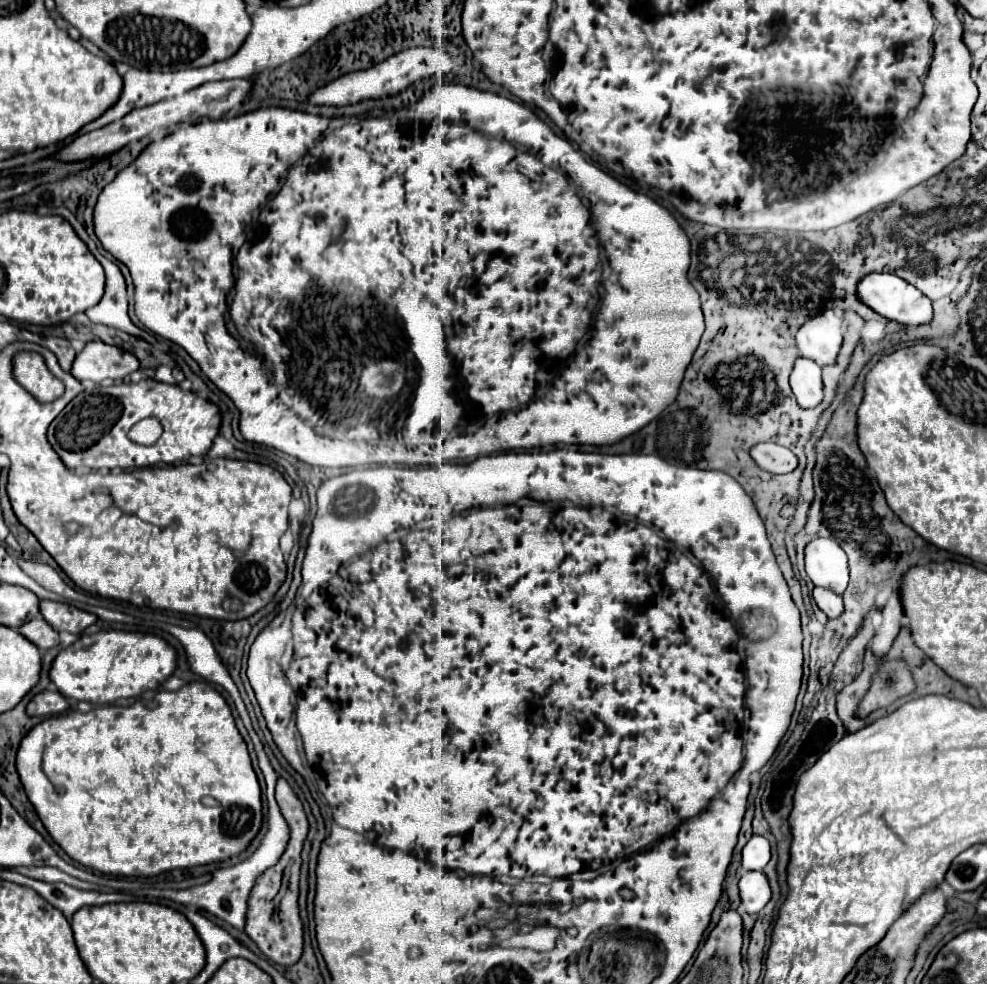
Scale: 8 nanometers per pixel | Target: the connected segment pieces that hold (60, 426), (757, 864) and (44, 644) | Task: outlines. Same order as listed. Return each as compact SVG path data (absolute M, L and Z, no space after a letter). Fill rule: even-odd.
M105 378L103 382L95 383L98 386L93 390L83 390L65 406L47 432L49 444L71 470L79 466L99 470L184 462L191 456L205 456L219 432L221 416L217 406L195 396L193 392L181 390L177 384L163 384L151 378L127 383L124 378ZM149 416L161 422L163 434L153 446L139 446L127 438L127 432L133 424Z
M753 836L743 848L743 868L745 870L763 870L771 860L771 844L763 836Z
M35 618L27 624L23 624L19 628L19 632L31 640L41 652L53 648L53 646L59 646L59 632L55 632L43 618Z

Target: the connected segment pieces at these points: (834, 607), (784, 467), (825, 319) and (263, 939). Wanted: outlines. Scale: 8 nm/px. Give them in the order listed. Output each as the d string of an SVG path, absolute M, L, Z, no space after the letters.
M813 588L813 600L819 606L819 610L827 618L837 618L843 614L843 600L839 594L827 590L827 588Z
M761 442L753 446L751 456L763 470L771 474L787 474L799 464L797 456L789 448L773 444L773 442Z
M825 310L821 316L811 318L797 332L799 354L819 366L837 364L841 344L841 316L835 310Z
M279 776L277 780L277 794L275 794L279 808L289 822L291 828L291 840L281 856L281 860L269 868L261 878L257 880L251 896L249 896L249 912L247 912L247 936L259 946L259 950L271 958L273 962L281 966L293 966L303 952L303 922L299 916L299 870L301 870L301 850L303 842L309 832L309 822L303 810L303 804L299 796L293 792L293 788L287 784L285 778Z

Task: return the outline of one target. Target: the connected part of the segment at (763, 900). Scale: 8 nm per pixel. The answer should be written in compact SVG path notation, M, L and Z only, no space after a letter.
M745 872L739 880L741 900L749 914L757 916L771 900L771 886L765 872Z

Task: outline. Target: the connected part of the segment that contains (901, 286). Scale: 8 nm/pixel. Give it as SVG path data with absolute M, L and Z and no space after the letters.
M869 274L859 282L859 298L871 306L877 314L885 316L887 320L895 320L905 326L921 326L933 320L933 302L915 286L905 282L895 274Z

